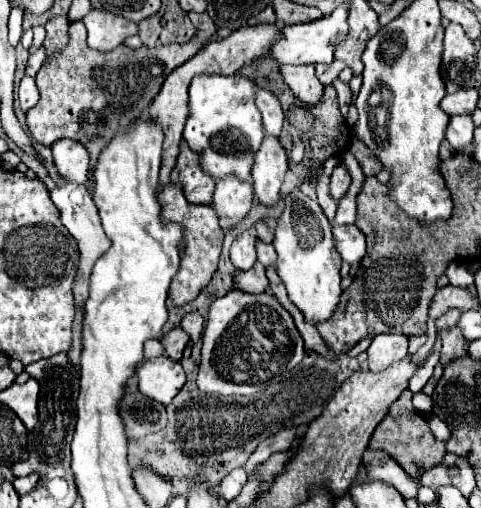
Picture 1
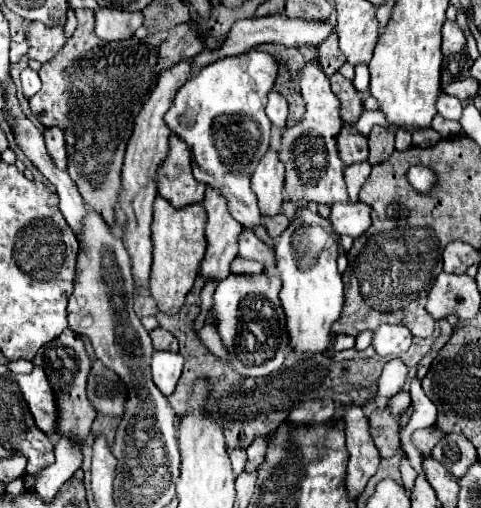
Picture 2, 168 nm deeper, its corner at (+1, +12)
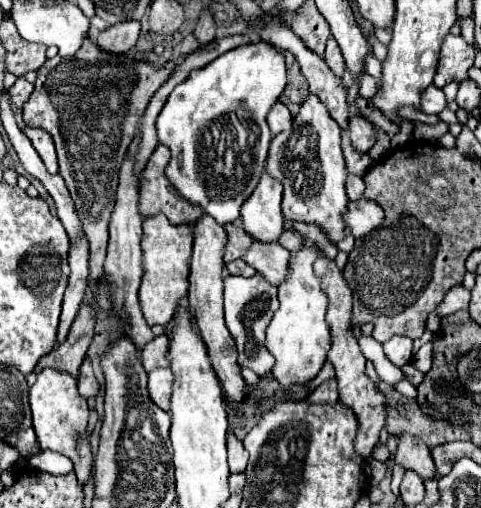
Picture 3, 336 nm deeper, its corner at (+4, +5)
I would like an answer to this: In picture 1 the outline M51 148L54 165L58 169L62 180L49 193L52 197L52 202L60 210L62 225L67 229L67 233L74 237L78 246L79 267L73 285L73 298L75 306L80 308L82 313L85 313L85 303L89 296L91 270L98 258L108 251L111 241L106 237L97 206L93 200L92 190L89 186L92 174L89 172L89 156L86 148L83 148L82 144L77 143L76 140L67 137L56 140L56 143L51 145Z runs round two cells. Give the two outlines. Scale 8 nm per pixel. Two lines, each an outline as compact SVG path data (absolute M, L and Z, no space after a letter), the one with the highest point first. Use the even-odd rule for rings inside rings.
M61 138L51 145L54 165L60 178L75 184L90 184L89 156L86 148L76 140Z
M62 179L60 184L57 184L57 187L49 193L52 197L52 202L60 210L62 225L67 229L67 233L74 237L78 246L79 267L73 285L73 298L75 306L80 308L82 313L85 313L85 303L89 296L91 270L94 263L98 261L98 258L108 251L111 241L106 237L102 227L89 184L75 184L75 182Z

